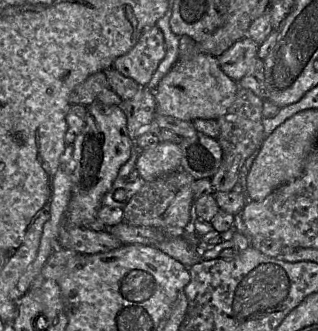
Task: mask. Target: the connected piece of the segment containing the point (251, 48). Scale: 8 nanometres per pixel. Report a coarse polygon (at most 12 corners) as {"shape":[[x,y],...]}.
{"shape":[[249,37],[217,59],[235,82],[251,73],[259,45]]}

